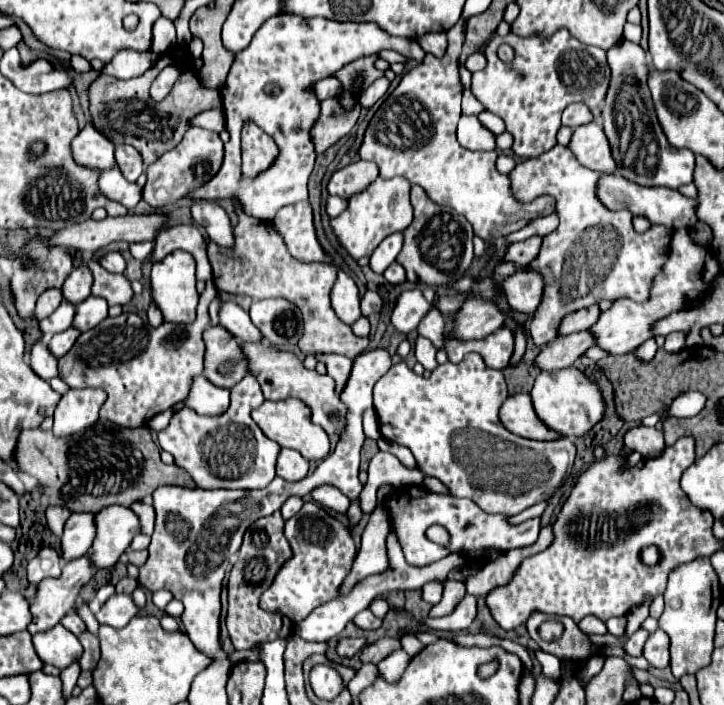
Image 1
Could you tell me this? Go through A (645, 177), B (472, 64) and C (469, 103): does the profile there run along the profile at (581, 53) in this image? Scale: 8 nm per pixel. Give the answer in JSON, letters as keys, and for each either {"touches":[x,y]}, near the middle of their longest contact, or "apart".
{"A":{"touches":[608,84]},"B":{"touches":[486,62]},"C":{"touches":[477,98]}}

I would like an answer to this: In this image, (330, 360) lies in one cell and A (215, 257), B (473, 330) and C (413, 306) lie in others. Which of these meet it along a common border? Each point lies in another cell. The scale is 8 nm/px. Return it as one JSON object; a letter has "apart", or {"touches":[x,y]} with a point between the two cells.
{"A":{"touches":[333,352]},"B":"apart","C":"apart"}

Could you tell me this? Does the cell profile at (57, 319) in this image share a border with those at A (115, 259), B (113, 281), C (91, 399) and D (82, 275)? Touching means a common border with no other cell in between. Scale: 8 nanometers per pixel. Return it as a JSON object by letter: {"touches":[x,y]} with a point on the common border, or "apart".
{"A":"apart","B":"apart","C":"apart","D":{"touches":[70,302]}}

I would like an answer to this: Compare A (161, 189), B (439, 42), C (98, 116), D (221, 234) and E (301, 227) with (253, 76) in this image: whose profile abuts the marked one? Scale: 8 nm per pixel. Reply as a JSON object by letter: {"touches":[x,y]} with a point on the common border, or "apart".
{"A":{"touches":[212,176]},"B":{"touches":[421,46]},"C":{"touches":[221,98]},"D":{"touches":[204,199]},"E":{"touches":[287,205]}}

